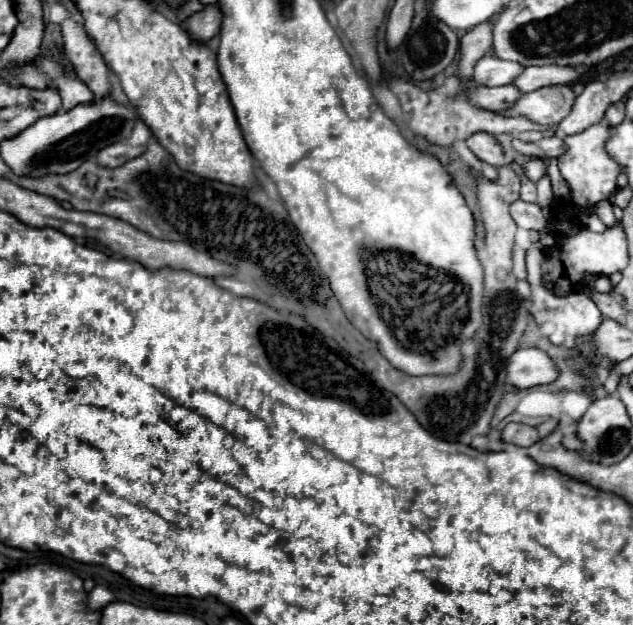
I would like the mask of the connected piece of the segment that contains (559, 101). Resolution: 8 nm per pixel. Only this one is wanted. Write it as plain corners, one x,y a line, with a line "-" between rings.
547,86
523,94
503,114
523,114
537,124
559,124
571,112
575,98
571,86

